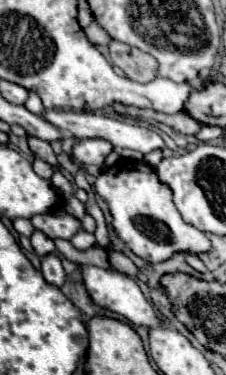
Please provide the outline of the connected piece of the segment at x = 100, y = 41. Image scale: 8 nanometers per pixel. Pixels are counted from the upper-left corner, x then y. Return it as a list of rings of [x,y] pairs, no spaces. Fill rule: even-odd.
[[[94,20],[88,28],[84,28],[84,32],[86,32],[88,40],[90,40],[94,46],[108,46],[108,44],[112,42],[112,38],[108,36],[108,32],[106,32],[104,28],[100,28],[96,20]]]

